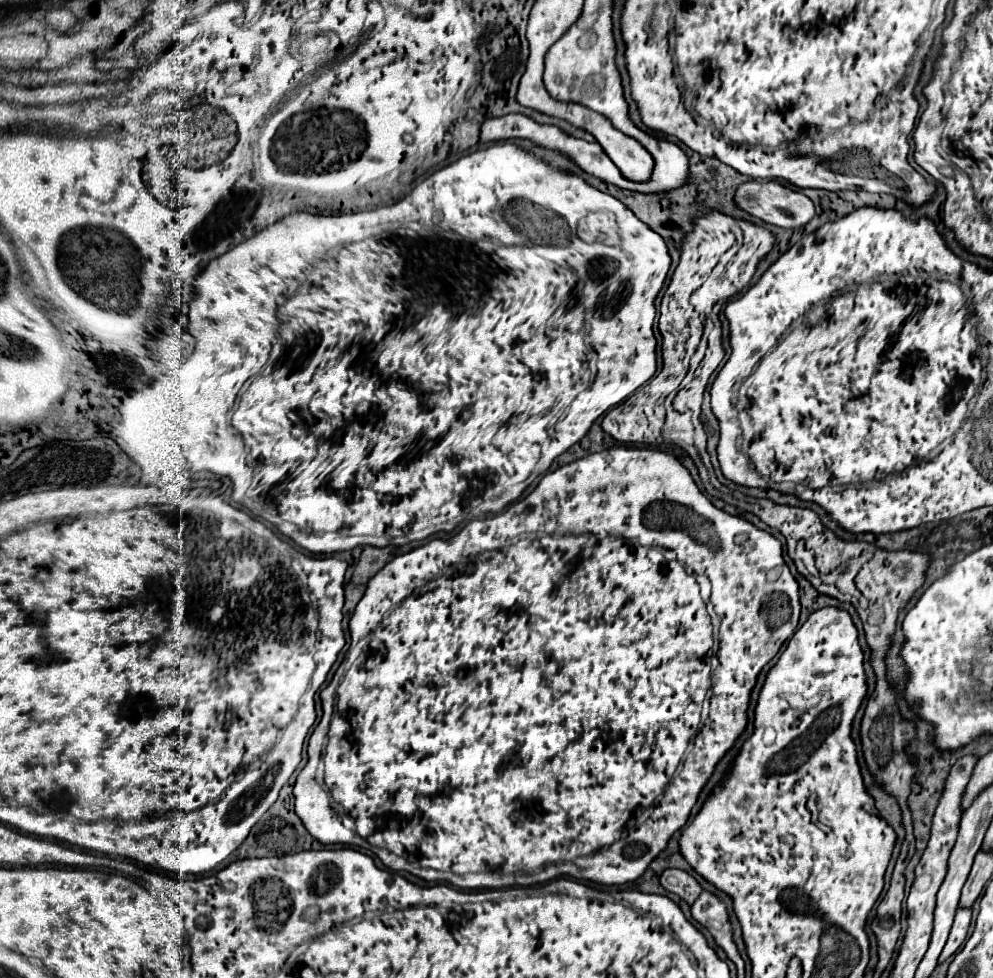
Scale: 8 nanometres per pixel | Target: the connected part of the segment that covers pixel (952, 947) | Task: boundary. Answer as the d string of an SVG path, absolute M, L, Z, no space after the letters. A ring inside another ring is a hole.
M960 908L956 912L956 920L954 920L954 926L950 930L950 938L948 938L946 946L944 946L938 962L948 960L964 944L966 934L968 934L968 926L970 926L970 918L972 918L972 910L968 910L968 908Z

